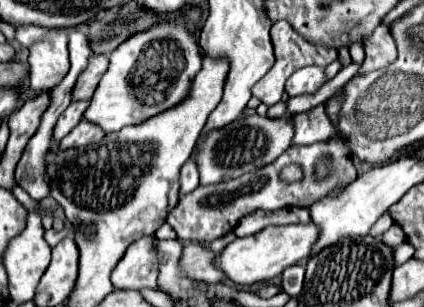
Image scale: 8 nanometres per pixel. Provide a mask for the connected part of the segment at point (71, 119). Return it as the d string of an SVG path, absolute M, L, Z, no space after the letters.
M80 100L80 102L72 102L64 112L62 116L58 118L56 122L56 128L54 128L54 138L60 142L84 116L86 108L90 106L90 100Z

